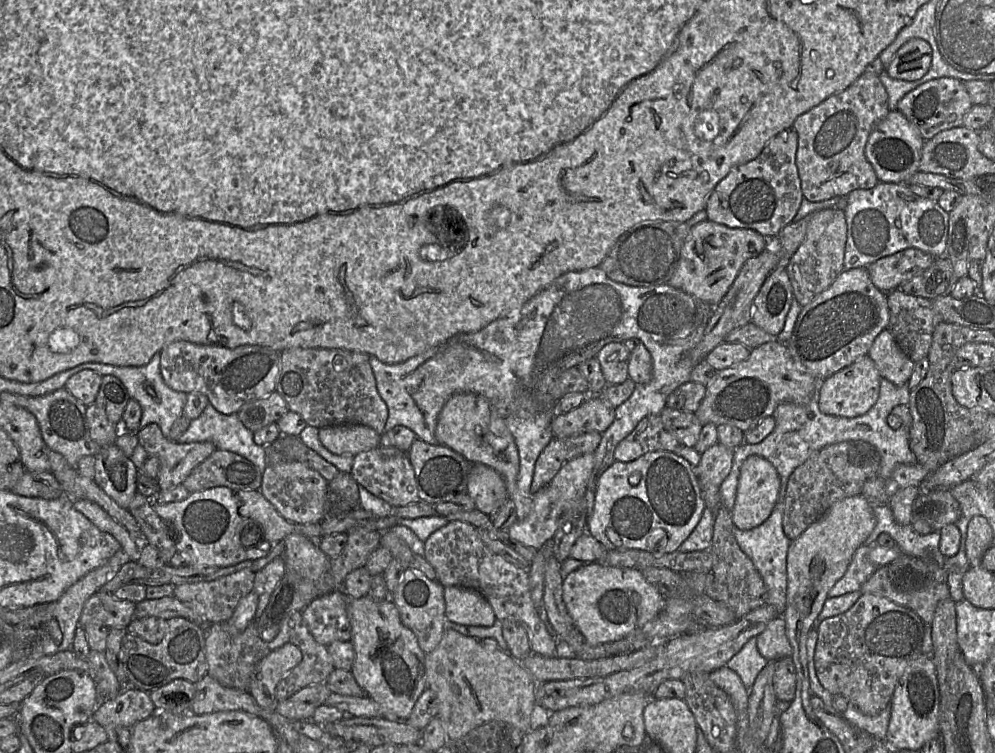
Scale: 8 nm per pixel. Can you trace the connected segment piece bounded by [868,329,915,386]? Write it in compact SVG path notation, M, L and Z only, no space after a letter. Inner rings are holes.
M884 329L875 338L868 356L873 360L880 376L897 386L907 383L915 365L888 329Z

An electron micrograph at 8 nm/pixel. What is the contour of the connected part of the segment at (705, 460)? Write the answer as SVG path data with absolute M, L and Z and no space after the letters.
M720 442L716 443L701 454L697 477L720 487L731 471L733 458L734 449L724 446Z

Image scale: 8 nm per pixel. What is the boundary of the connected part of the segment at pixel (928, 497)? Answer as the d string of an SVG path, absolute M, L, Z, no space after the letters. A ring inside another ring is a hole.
M949 488L924 489L916 498L912 526L919 534L928 534L954 524L960 515L960 504Z

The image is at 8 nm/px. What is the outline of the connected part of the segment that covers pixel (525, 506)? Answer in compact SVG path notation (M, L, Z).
M471 392L453 394L439 413L435 437L439 444L459 453L470 463L481 463L496 470L505 482L509 499L515 504L517 520L529 515L533 497L522 495L517 485L520 460L514 437L486 398Z

